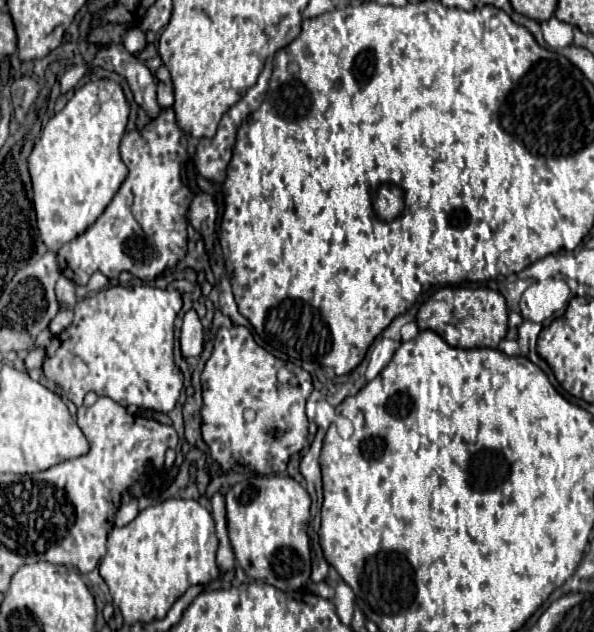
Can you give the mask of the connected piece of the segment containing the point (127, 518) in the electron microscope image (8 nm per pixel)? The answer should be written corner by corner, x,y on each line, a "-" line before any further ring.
133,498
131,502
123,504
115,516
115,526
127,526
131,520
135,520
135,516
139,514
139,504
137,500

